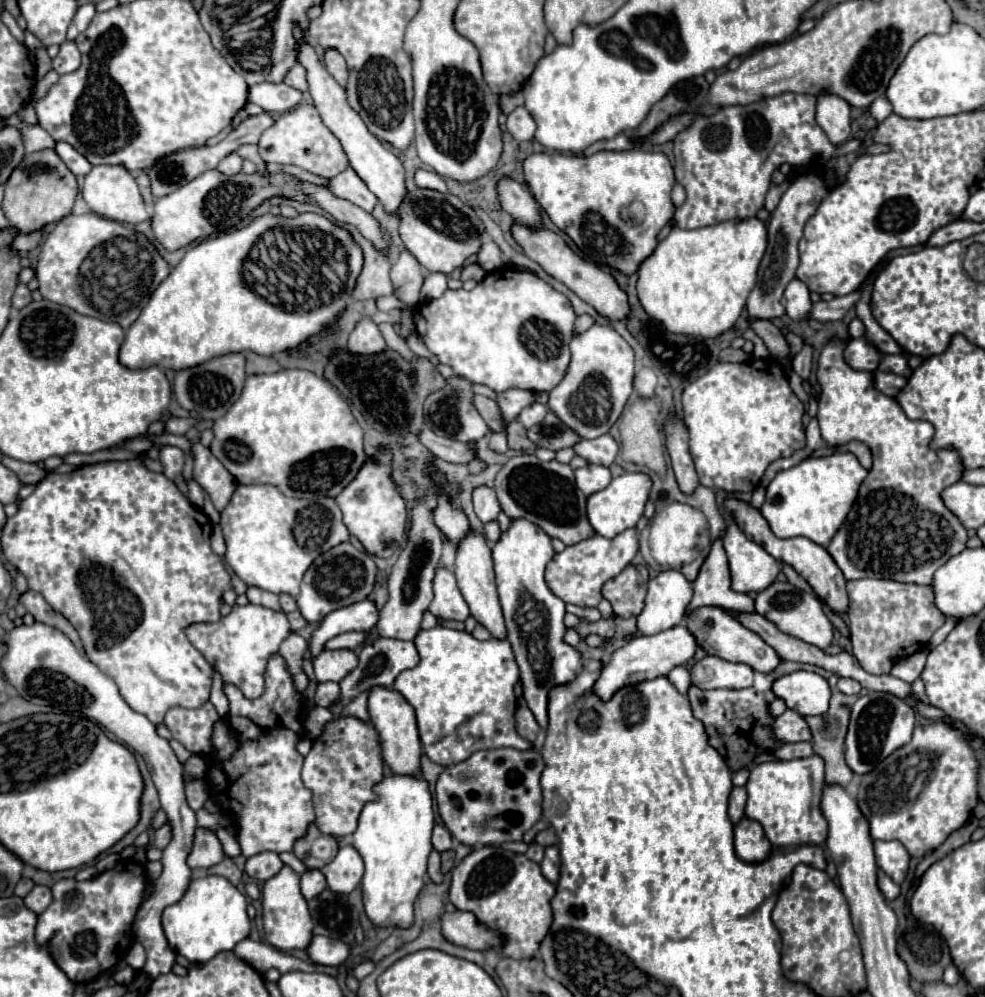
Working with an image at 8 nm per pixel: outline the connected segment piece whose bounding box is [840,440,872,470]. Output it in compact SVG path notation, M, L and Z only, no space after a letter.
M852 440L852 442L848 442L848 444L840 446L840 448L848 448L850 452L854 452L854 454L858 456L860 464L862 464L866 470L872 468L872 452L870 452L870 448L868 448L866 444L862 444L862 442L858 442L858 440Z

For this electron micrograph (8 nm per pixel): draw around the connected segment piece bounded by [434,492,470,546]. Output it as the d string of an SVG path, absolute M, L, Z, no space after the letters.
M440 492L440 496L438 496L438 508L434 512L434 520L436 520L438 528L442 530L442 534L446 538L450 538L454 546L458 546L458 542L470 530L470 524L466 520L466 514L462 512L462 508L458 508L448 496L444 496L444 492Z

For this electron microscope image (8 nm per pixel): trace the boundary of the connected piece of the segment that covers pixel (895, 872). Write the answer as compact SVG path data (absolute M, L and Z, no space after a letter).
M876 840L874 842L874 854L876 854L876 864L896 882L902 884L908 872L908 864L910 864L910 856L906 852L906 848L898 842L898 840Z

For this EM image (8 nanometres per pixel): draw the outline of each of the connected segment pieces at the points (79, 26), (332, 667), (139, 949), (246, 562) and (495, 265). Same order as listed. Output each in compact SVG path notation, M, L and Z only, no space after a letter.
M88 2L88 4L80 6L76 16L74 16L74 20L72 20L72 24L70 24L70 28L68 28L68 40L74 40L80 32L84 32L88 28L88 24L92 22L94 14L96 14L96 6L94 4Z
M322 650L312 660L318 682L340 682L358 664L358 656L352 650Z
M134 942L126 954L126 964L132 966L134 970L142 970L144 964L146 964L146 952L144 952L144 946L140 946L138 942Z
M238 486L228 508L222 510L222 534L226 540L226 562L228 566L248 584L256 586L274 594L290 594L298 596L300 580L312 560L320 556L320 552L326 552L328 548L342 544L348 540L348 528L342 522L342 512L334 498L322 496L320 500L298 500L284 496L276 486Z
M494 242L482 244L482 248L478 250L478 264L480 264L486 272L494 272L494 270L502 268L500 248L498 248Z

